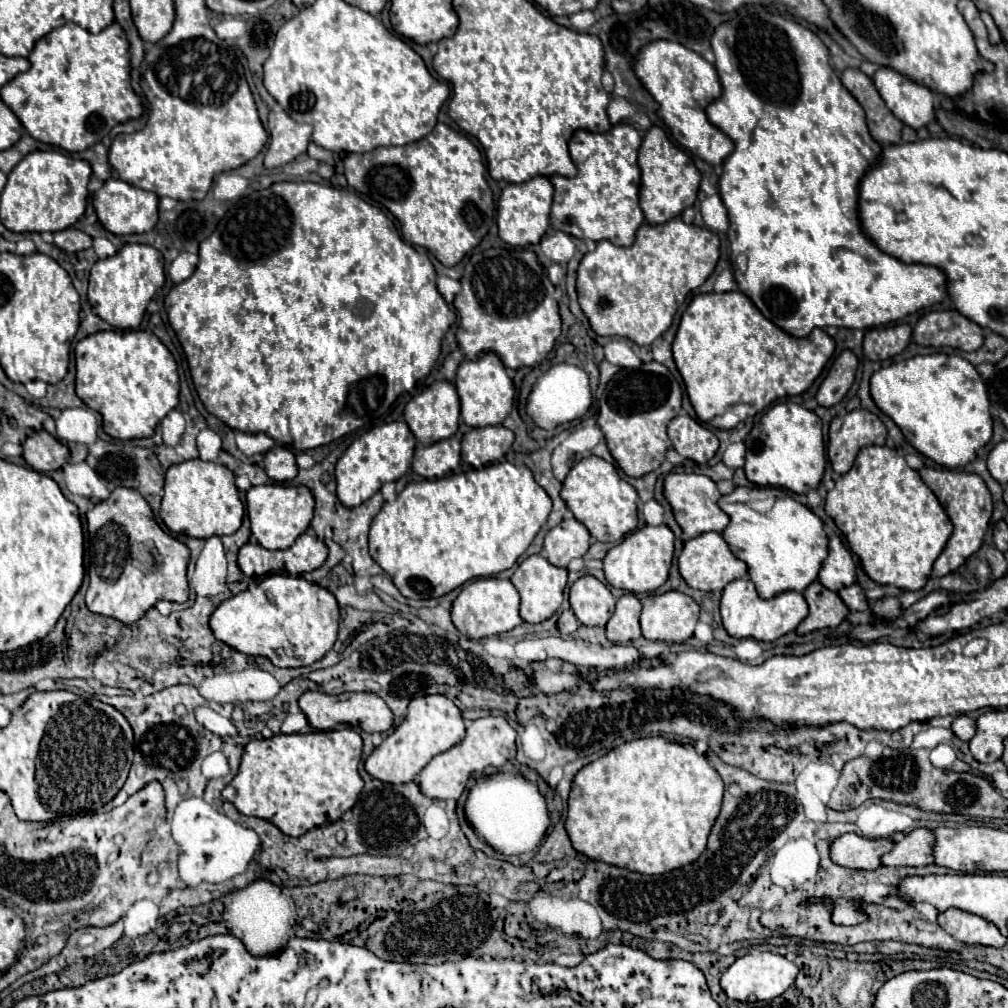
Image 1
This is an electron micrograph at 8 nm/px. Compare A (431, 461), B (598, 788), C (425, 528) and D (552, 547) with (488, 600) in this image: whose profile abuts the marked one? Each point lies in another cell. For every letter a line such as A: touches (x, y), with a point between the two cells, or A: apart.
A: apart
B: apart
C: touches (477, 578)
D: apart

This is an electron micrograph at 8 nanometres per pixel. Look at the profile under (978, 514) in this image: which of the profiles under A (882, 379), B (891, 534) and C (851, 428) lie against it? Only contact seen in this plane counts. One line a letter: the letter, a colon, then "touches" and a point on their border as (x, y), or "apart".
A: touches (948, 467)
B: touches (945, 513)
C: apart

